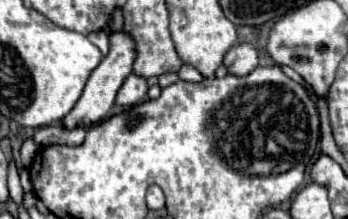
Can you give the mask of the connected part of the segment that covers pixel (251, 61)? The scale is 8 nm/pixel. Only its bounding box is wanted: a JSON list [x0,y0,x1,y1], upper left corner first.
[224,42,258,76]

